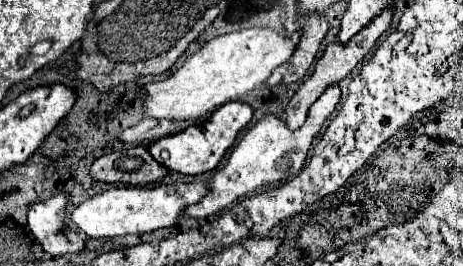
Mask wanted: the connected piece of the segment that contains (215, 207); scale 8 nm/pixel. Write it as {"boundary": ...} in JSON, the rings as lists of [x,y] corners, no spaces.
{"boundary":[[[338,85],[328,87],[328,91],[324,91],[322,97],[310,107],[308,119],[298,131],[286,129],[284,121],[274,115],[266,115],[264,119],[260,119],[256,125],[252,125],[242,135],[240,143],[232,149],[226,165],[206,181],[206,185],[208,185],[206,197],[202,197],[202,201],[198,201],[194,205],[188,205],[184,209],[184,215],[208,217],[212,213],[220,213],[224,207],[228,207],[230,203],[234,203],[240,197],[252,195],[256,189],[264,189],[264,187],[284,183],[284,181],[296,177],[304,167],[304,161],[308,157],[308,149],[310,149],[314,137],[322,129],[324,121],[334,113],[338,101],[340,101]]]}

